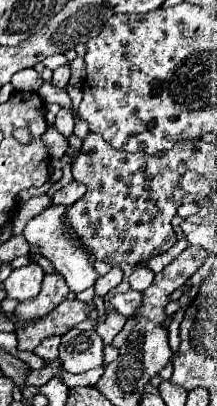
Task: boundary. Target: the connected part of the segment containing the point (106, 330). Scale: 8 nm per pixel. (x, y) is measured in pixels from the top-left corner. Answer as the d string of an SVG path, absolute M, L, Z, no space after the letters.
M106 310L105 321L94 328L101 339L103 339L104 346L112 343L112 340L122 330L126 321L117 311L109 312Z

